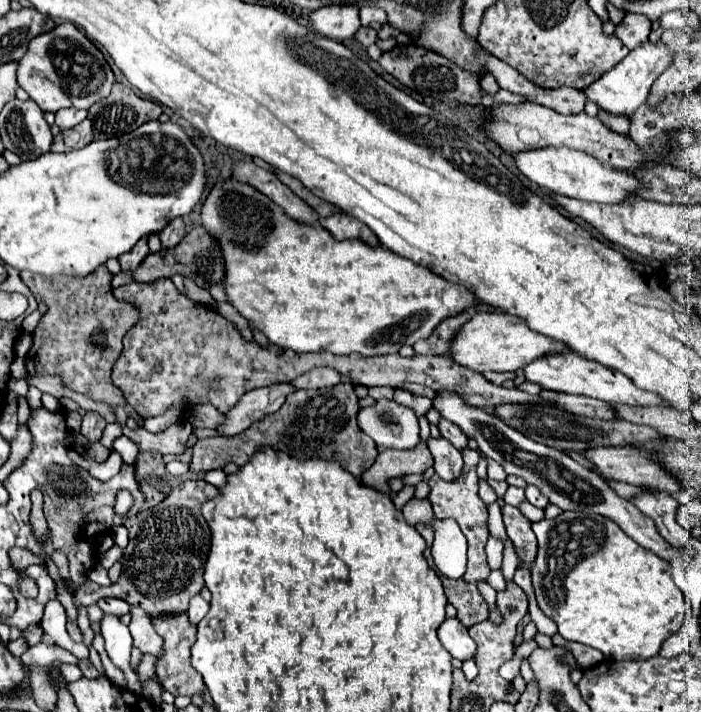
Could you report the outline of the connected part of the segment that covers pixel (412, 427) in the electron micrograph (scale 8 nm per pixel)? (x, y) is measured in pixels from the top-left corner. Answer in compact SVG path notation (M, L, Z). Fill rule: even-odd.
M378 399L374 407L360 409L358 427L372 437L378 447L386 449L410 451L420 441L420 427L414 411L388 399Z

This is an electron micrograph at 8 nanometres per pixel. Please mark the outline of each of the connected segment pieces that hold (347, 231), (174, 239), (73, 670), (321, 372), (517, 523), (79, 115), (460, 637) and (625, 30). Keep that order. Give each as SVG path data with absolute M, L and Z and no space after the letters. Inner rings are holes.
M336 213L320 219L320 225L328 229L334 239L360 239L370 247L378 245L378 239L374 237L374 233L370 233L370 227L362 225L362 221L354 221L354 217L346 213Z
M176 217L174 221L170 221L170 225L166 229L162 229L160 233L160 239L162 239L162 249L168 249L168 247L174 247L182 241L182 237L186 235L186 227L184 227L184 221L180 217Z
M62 663L60 673L62 673L62 677L64 677L68 683L70 683L70 681L76 681L76 679L82 677L80 667L78 667L78 665L70 665L70 663Z
M316 367L316 369L300 375L298 379L294 379L292 385L296 389L330 389L330 387L338 385L340 379L342 379L342 375L336 369Z
M510 505L502 507L502 517L504 517L508 537L514 543L518 557L522 557L528 565L532 565L536 551L538 551L538 541L536 541L534 531L532 531L532 521L528 521L520 513L518 507L510 507Z
M70 107L70 109L60 109L60 111L56 111L56 125L58 125L60 129L72 129L72 127L78 125L84 117L86 117L86 111L82 111L82 109L74 109L74 107Z
M448 617L438 627L438 639L448 649L448 653L460 661L474 657L476 653L476 643L468 635L468 629L462 625L462 621L458 621L458 617Z
M628 13L620 27L616 27L616 37L628 47L628 41L648 41L650 21L640 15Z

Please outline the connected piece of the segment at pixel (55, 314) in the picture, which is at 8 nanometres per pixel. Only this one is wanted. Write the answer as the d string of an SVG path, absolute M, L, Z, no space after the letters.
M100 265L86 277L42 277L30 271L22 271L20 277L36 301L48 307L46 317L32 333L34 343L26 355L28 375L58 375L76 393L102 401L112 409L126 407L122 391L112 383L112 365L120 357L126 331L140 319L140 311L134 303L118 301L112 295L108 267Z

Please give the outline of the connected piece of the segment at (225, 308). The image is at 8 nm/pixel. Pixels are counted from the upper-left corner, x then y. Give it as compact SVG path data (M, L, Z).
M219 302L216 304L216 311L218 311L219 314L221 313L222 317L234 323L247 341L254 341L252 332L248 328L247 321L237 312L236 309L234 309L234 307L230 304L226 304L226 302Z

